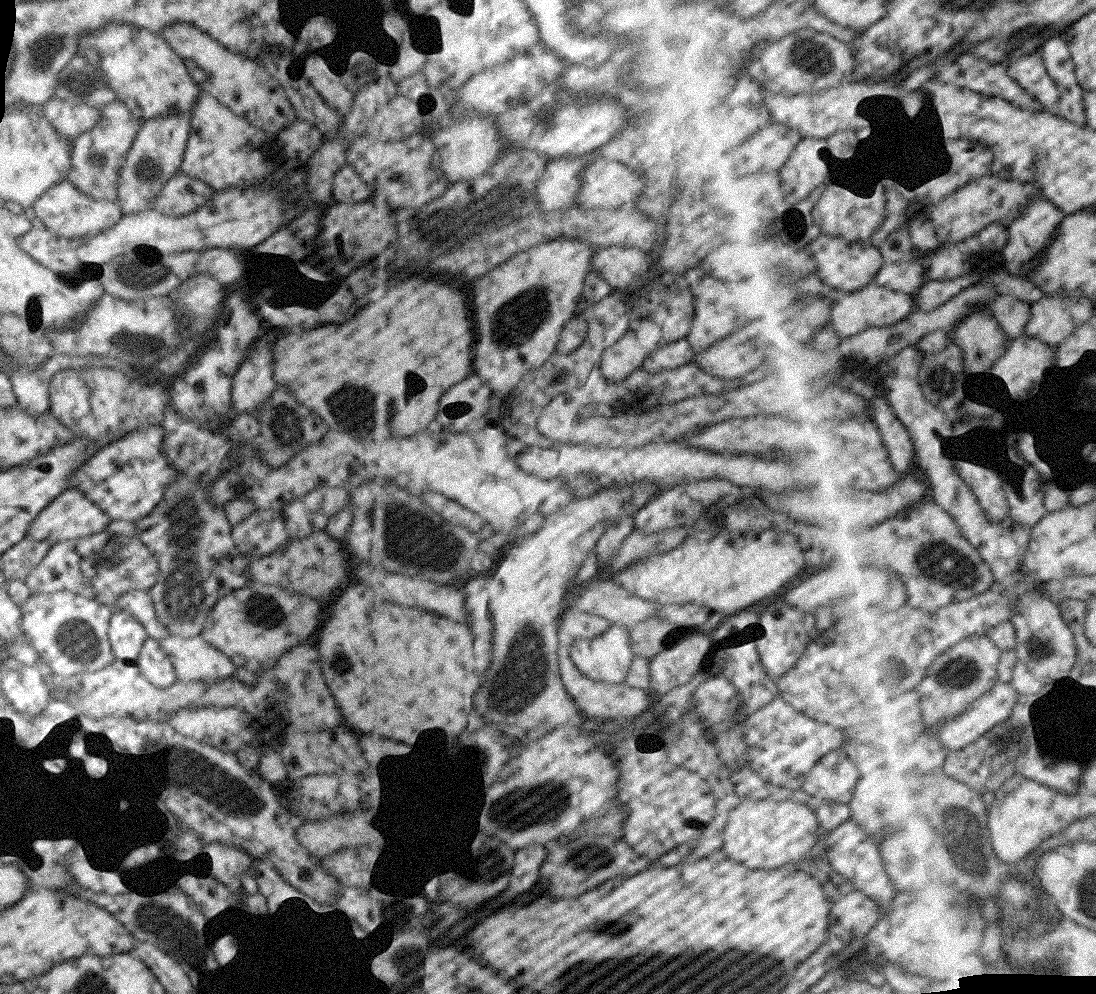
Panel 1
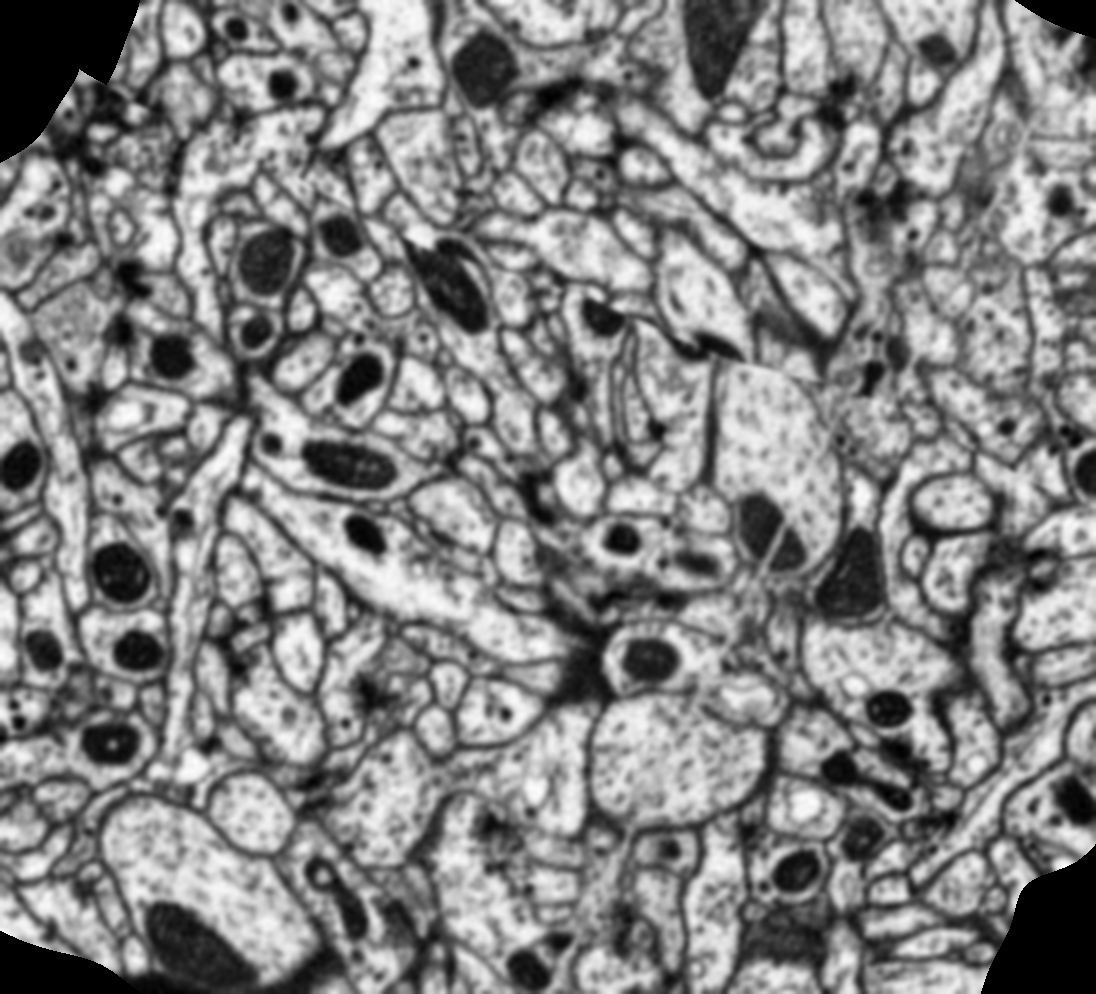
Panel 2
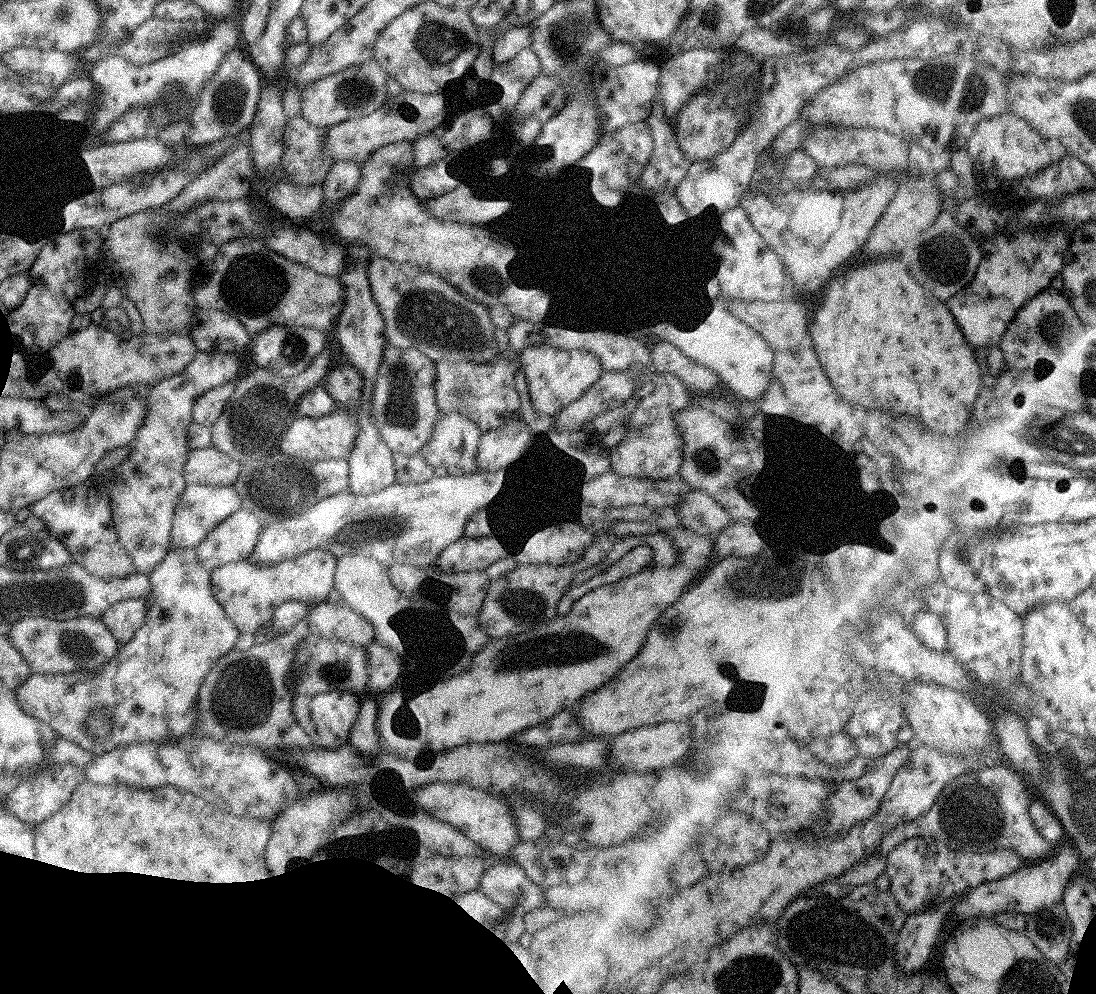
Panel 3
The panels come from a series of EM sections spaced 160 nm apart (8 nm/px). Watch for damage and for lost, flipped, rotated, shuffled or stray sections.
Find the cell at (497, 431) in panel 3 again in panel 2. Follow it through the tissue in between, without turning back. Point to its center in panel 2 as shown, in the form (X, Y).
(465, 395)

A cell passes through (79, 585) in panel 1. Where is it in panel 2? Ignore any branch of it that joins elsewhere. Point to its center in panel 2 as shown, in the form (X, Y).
(1038, 745)

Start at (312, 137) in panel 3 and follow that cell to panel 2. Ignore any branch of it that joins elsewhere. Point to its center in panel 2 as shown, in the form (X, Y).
(139, 457)

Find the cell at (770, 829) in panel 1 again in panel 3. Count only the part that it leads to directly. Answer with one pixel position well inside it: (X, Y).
(639, 5)

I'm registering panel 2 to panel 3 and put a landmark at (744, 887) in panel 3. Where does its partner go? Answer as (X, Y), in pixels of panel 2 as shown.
(991, 257)

